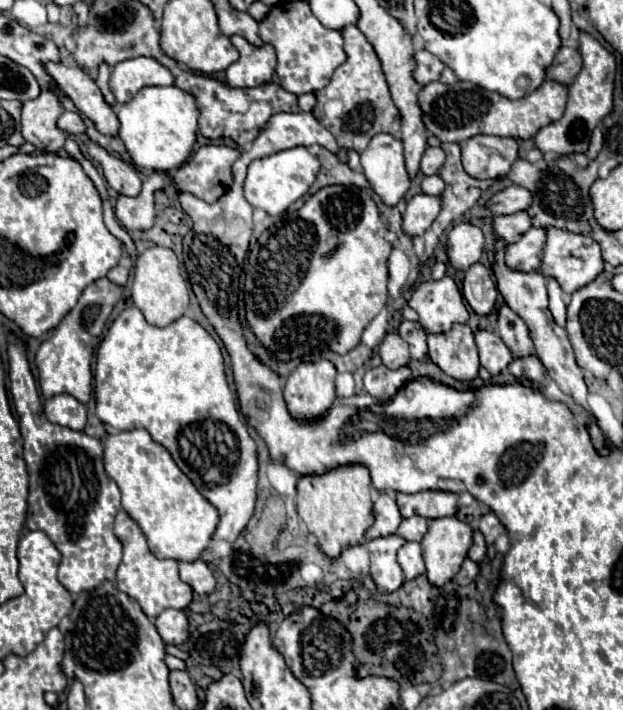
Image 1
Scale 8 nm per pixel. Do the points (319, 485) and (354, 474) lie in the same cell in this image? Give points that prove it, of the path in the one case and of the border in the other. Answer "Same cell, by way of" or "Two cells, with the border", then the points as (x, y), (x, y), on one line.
Same cell, by way of (332, 479)

